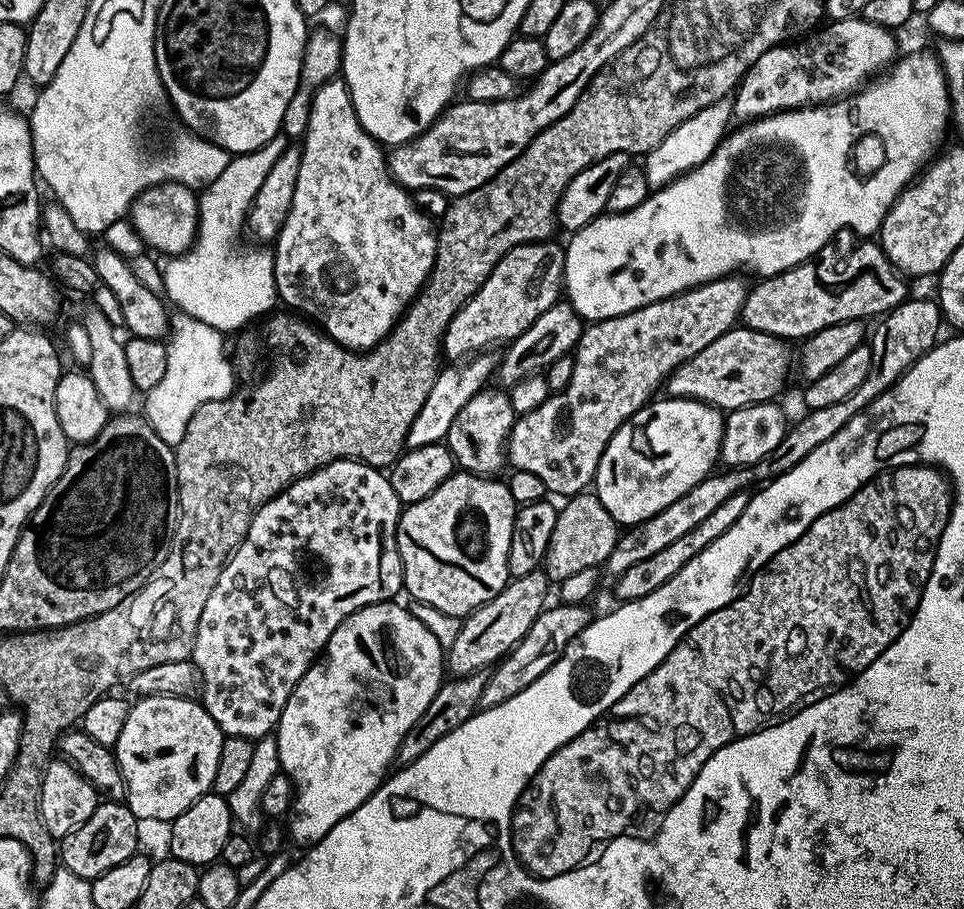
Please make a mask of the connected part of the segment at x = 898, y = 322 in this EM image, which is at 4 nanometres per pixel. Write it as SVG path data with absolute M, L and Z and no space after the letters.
M909 298L903 300L897 308L893 308L877 324L880 325L877 326L876 333L873 336L871 333L870 336L872 346L870 374L866 374L866 379L859 384L858 390L854 390L854 394L842 398L842 402L834 402L834 406L822 406L805 411L803 413L805 416L797 424L795 421L789 427L778 447L764 460L759 460L755 464L754 472L752 468L713 471L712 475L706 477L702 482L698 482L698 486L686 490L686 494L682 494L682 498L678 498L678 502L670 502L670 506L666 506L666 510L658 510L658 514L646 518L641 524L625 527L616 539L616 545L610 558L606 558L606 562L602 565L603 579L605 576L608 582L615 582L619 576L626 574L626 570L630 570L630 566L651 558L652 555L658 554L658 550L663 550L664 547L678 542L678 538L690 534L690 530L694 530L694 526L700 525L710 514L714 514L714 510L718 510L718 506L722 506L722 502L726 502L726 498L751 489L752 474L755 472L760 482L767 482L779 476L781 472L790 471L798 462L802 462L802 458L806 458L806 454L810 454L810 450L818 450L818 446L822 446L822 442L830 442L830 438L834 438L834 434L838 434L838 430L842 430L842 426L846 426L846 422L850 422L850 418L854 418L854 414L858 414L863 408L870 406L870 402L874 402L874 398L878 398L883 392L890 390L894 386L894 382L898 382L898 378L902 378L902 374L907 368L914 362L918 362L918 358L926 355L942 336L940 333L940 324L942 325L940 306L935 299Z

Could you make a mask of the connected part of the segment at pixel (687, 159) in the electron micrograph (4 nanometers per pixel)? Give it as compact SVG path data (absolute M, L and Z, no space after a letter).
M723 96L716 103L704 107L698 114L680 123L654 150L645 155L643 170L651 189L662 188L677 176L684 175L690 169L701 165L722 141L729 131L728 122L733 119L733 97Z

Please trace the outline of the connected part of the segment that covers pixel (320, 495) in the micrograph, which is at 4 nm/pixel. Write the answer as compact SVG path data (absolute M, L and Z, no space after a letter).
M336 460L327 464L325 468L317 468L301 480L293 480L284 491L275 493L271 500L264 501L255 509L243 542L228 557L214 590L210 590L210 598L206 598L202 618L198 618L198 630L192 643L190 657L200 675L199 691L202 696L204 692L204 709L208 711L210 718L214 718L214 722L225 736L237 736L255 742L264 736L273 735L294 686L298 686L302 674L306 674L310 665L316 663L321 653L327 649L328 639L332 637L334 630L338 630L341 622L366 606L382 604L399 597L396 596L398 594L401 595L404 587L404 567L400 561L396 541L396 524L400 521L401 511L400 499L398 494L394 494L387 475L381 469L372 468L359 460Z

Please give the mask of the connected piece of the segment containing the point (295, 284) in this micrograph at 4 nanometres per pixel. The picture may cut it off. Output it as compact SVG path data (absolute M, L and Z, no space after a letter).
M335 78L325 82L312 95L310 106L309 126L302 137L302 166L298 168L298 186L294 186L294 202L290 206L290 214L286 214L286 222L281 226L280 233L274 241L274 278L276 279L276 295L284 300L297 313L311 318L322 329L324 335L331 340L337 340L344 348L353 350L367 350L382 343L392 333L394 325L401 316L408 311L412 301L416 299L428 275L436 264L436 233L433 221L416 205L409 189L403 188L388 173L388 161L385 149L380 141L376 140L358 122L358 114L354 110L354 102L350 98L350 90L343 79Z

